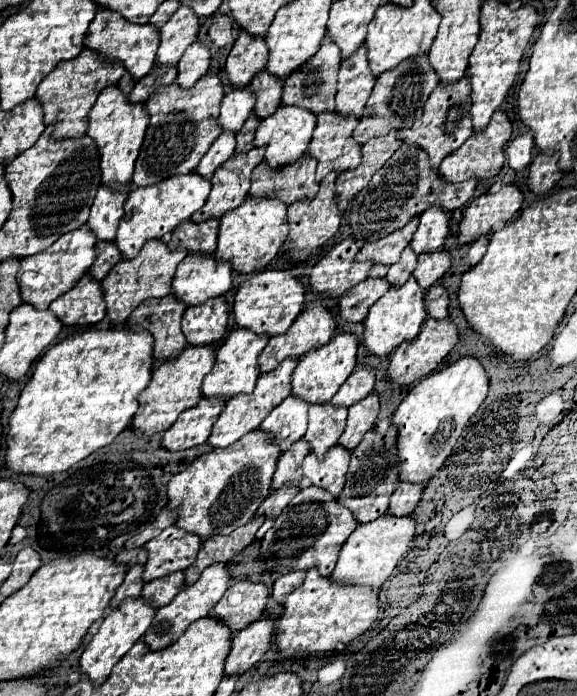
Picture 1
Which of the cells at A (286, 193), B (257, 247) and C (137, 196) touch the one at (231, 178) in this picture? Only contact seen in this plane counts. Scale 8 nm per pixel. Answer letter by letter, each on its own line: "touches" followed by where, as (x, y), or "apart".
A: touches (250, 176)
B: touches (235, 208)
C: touches (205, 201)

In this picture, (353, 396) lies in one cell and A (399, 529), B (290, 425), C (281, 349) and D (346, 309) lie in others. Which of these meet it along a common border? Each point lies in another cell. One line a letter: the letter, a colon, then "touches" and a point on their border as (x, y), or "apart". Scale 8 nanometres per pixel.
A: apart
B: apart
C: apart
D: apart

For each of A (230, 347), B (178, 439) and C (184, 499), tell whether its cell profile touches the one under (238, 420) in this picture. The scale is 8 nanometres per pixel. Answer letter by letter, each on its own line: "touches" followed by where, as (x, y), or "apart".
A: touches (245, 393)
B: touches (215, 421)
C: touches (237, 439)

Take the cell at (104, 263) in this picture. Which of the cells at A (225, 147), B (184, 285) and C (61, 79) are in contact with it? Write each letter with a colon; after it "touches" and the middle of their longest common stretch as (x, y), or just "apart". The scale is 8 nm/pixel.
A: apart
B: apart
C: apart

